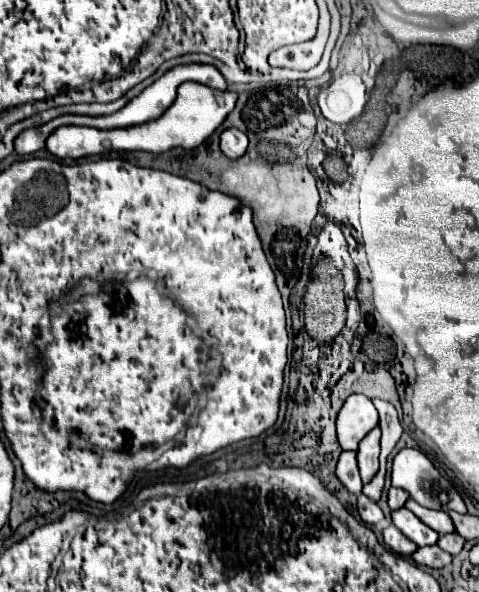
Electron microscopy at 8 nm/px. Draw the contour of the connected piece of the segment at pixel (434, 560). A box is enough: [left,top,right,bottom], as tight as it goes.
[413,545,451,569]

